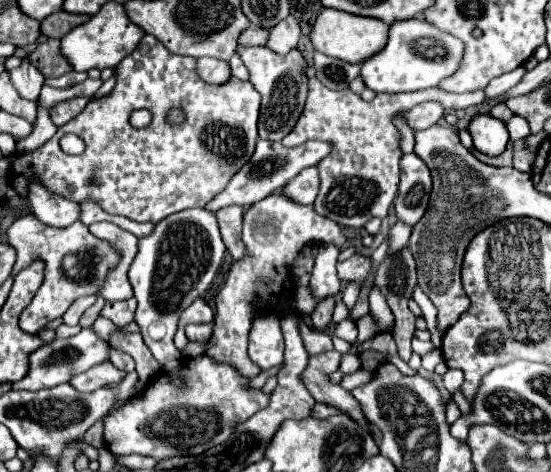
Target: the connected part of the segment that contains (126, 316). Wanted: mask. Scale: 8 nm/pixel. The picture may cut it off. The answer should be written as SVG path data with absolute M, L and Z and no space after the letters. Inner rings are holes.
M127 299L127 301L105 301L103 309L101 309L101 317L107 317L115 327L123 329L133 321L137 309L137 301L135 299Z

